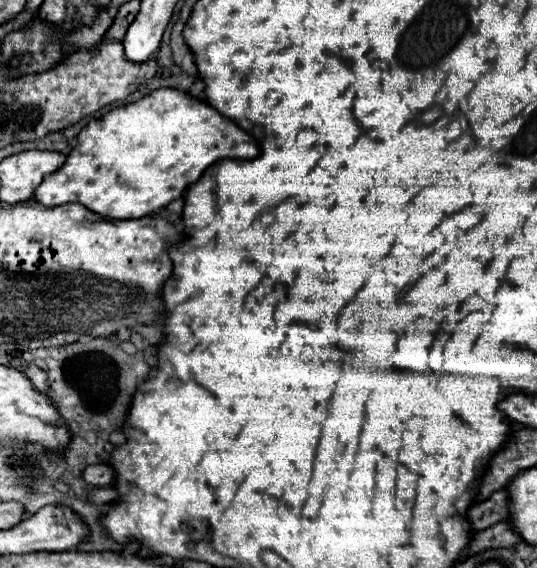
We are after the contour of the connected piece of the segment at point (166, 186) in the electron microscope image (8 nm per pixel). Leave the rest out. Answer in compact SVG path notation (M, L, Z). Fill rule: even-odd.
M158 88L138 102L118 106L102 118L92 118L82 128L78 146L68 154L66 164L58 172L48 174L36 188L36 200L44 206L80 202L88 210L112 220L142 218L152 210L180 198L190 184L198 182L198 178L210 164L224 158L252 160L258 154L260 146L256 138L238 128L238 124L234 124L230 118L222 116L206 100L194 98L178 88Z

